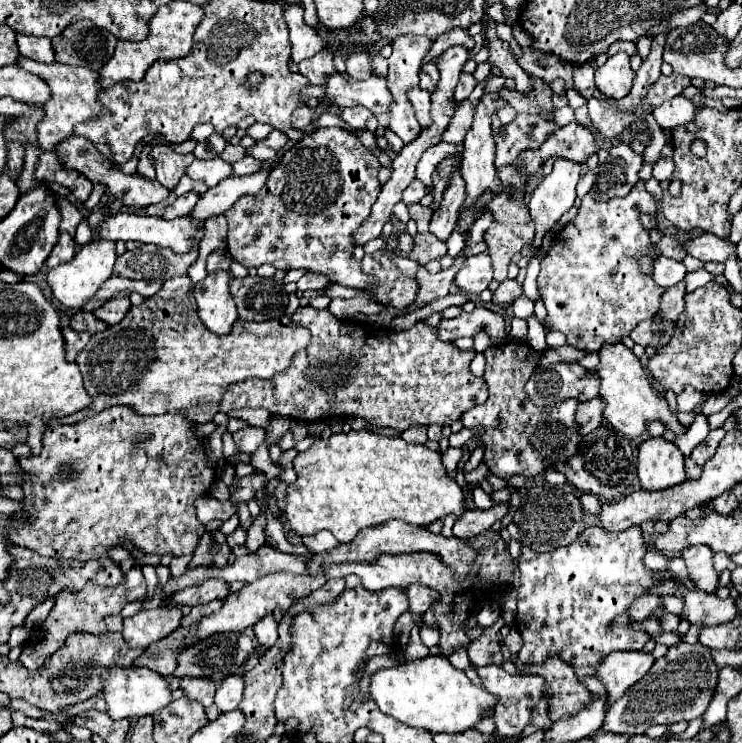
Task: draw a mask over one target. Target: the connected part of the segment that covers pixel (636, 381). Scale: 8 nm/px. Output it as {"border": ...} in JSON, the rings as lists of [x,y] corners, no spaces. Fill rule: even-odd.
{"border":[[[606,343],[598,351],[598,357],[600,357],[600,363],[594,369],[594,373],[600,379],[600,393],[598,393],[598,397],[604,399],[604,405],[606,405],[604,407],[604,419],[618,433],[622,433],[628,439],[640,437],[640,435],[646,433],[646,421],[652,421],[652,419],[662,421],[676,435],[686,433],[686,427],[678,423],[678,419],[676,419],[674,413],[670,413],[670,409],[666,405],[666,399],[660,393],[654,391],[654,385],[650,381],[650,375],[642,367],[640,359],[626,345],[622,345],[622,343],[608,345]]]}

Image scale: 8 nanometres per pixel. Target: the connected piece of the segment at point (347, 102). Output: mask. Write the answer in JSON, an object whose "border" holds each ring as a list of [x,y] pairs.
{"border":[[[334,73],[328,75],[324,87],[326,93],[322,99],[318,99],[320,103],[332,103],[338,107],[362,105],[370,109],[374,115],[388,111],[388,107],[392,105],[392,95],[386,87],[384,77],[372,75],[366,81],[356,81],[346,73]]]}

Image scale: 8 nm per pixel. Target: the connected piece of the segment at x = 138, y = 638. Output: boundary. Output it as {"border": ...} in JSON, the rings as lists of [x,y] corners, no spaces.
{"border":[[[156,607],[156,609],[142,609],[132,617],[124,619],[124,641],[128,647],[150,647],[152,643],[168,637],[168,633],[180,627],[182,611],[180,607]]]}

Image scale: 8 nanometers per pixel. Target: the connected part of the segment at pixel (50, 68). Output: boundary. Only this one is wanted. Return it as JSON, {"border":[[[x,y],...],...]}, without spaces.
{"border":[[[18,55],[16,65],[22,67],[24,71],[36,73],[42,81],[48,83],[52,97],[44,105],[44,119],[36,127],[36,143],[40,143],[42,151],[52,151],[56,143],[62,139],[70,137],[74,133],[74,125],[94,119],[100,113],[100,103],[98,103],[98,73],[88,69],[88,67],[72,67],[72,65],[62,65],[62,63],[38,63],[34,59],[24,59]]]}

